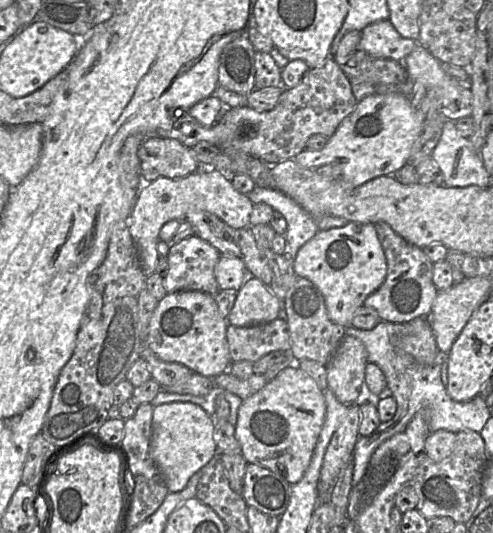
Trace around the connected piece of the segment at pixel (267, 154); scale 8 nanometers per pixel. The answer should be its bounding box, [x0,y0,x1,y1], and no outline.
[162,57,356,165]

